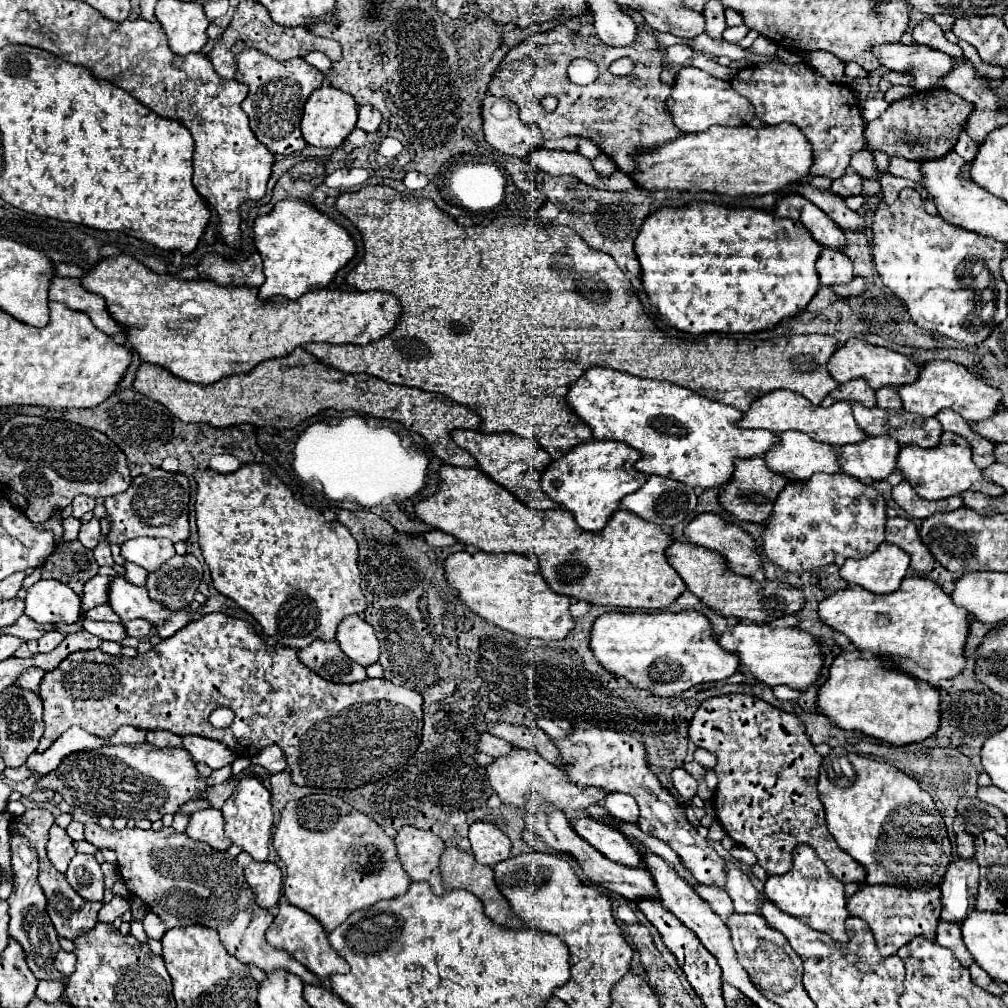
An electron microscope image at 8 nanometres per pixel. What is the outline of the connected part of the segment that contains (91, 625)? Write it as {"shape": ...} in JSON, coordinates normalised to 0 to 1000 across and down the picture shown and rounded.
{"shape":[[[84,614],[82,622],[88,628],[92,628],[92,630],[96,630],[100,634],[108,634],[108,636],[122,636],[122,634],[128,632],[124,628],[124,620],[122,618],[102,618],[102,616],[88,616],[88,614]]]}

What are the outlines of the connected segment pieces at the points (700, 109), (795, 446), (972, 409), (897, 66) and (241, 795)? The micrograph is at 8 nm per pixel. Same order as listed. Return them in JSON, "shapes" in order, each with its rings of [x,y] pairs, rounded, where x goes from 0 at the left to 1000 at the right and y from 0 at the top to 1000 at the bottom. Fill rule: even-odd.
{"shapes":[[[[686,64],[678,66],[672,72],[662,106],[666,110],[668,122],[680,132],[695,132],[707,124],[743,124],[749,118],[747,104],[741,96],[735,96],[721,80],[705,76]]],[[[779,428],[773,432],[775,441],[767,449],[759,449],[759,459],[769,469],[775,469],[783,477],[803,475],[807,469],[830,469],[830,453],[826,443],[807,438],[795,428]]],[[[932,356],[918,360],[914,364],[914,370],[912,370],[910,378],[906,382],[890,384],[890,390],[896,398],[896,406],[902,408],[902,410],[908,410],[908,412],[914,412],[914,414],[926,414],[934,406],[941,404],[949,412],[957,414],[957,418],[961,418],[961,420],[981,416],[987,410],[987,406],[993,398],[993,388],[991,386],[985,386],[983,382],[965,374],[955,362],[945,360],[945,358],[932,358]]],[[[878,43],[866,45],[864,53],[874,61],[876,66],[884,70],[902,70],[908,74],[906,86],[918,90],[930,82],[930,78],[943,70],[943,57],[922,49],[918,45],[896,45],[896,43]]],[[[245,769],[241,771],[231,789],[221,797],[221,811],[223,811],[223,828],[229,832],[231,838],[237,838],[245,844],[253,854],[265,854],[267,846],[267,832],[269,832],[269,818],[271,818],[271,805],[269,805],[269,787],[261,781],[261,777]]]]}

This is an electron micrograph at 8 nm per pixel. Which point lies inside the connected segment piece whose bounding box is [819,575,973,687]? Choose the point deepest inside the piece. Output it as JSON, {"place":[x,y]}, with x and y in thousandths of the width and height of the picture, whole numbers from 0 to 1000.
{"place":[911,620]}

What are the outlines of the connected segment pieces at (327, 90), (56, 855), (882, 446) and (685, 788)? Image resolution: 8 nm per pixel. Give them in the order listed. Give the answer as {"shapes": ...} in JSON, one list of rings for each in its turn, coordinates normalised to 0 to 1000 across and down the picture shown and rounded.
{"shapes":[[[[320,84],[309,92],[303,102],[299,130],[301,138],[311,146],[336,146],[342,136],[352,128],[354,122],[354,102],[346,92],[340,92],[328,84]]],[[[53,818],[49,824],[49,836],[47,836],[47,850],[55,858],[57,864],[64,866],[68,860],[68,854],[74,850],[74,840],[72,832],[61,822],[59,818]]],[[[858,434],[852,439],[836,441],[836,469],[850,475],[874,477],[890,465],[892,439],[884,434]]],[[[668,763],[666,767],[666,775],[668,775],[668,781],[672,783],[672,787],[680,793],[680,795],[686,795],[691,787],[691,775],[680,765],[680,763]]]]}

